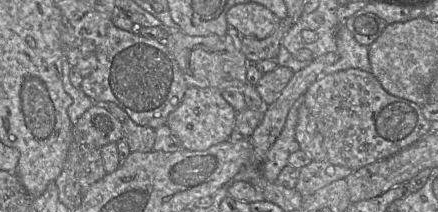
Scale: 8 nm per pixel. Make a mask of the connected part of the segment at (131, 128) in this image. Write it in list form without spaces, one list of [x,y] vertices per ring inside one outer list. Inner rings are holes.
[[[95,102],[111,112],[123,126],[123,140],[128,144],[131,152],[151,152],[154,147],[155,129],[136,124],[128,114],[112,102]]]

